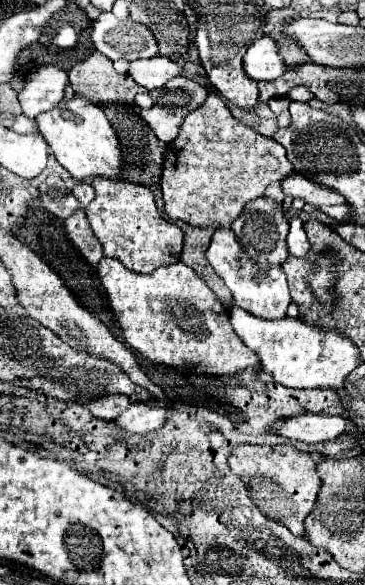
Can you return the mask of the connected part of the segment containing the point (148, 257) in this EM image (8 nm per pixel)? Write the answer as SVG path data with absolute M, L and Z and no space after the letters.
M95 177L93 187L95 199L85 207L85 213L107 257L119 259L135 273L149 273L179 261L183 231L159 215L149 187L107 177Z

